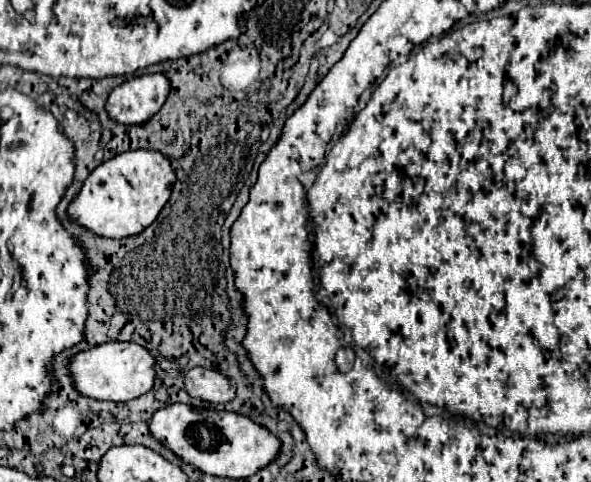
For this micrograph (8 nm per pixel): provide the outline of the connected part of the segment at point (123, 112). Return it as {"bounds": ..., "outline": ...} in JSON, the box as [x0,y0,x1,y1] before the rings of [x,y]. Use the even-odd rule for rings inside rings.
{"bounds":[107,73,169,125],"outline":[[[161,73],[133,77],[115,87],[107,99],[107,113],[121,125],[143,125],[165,103],[169,81]]]}

